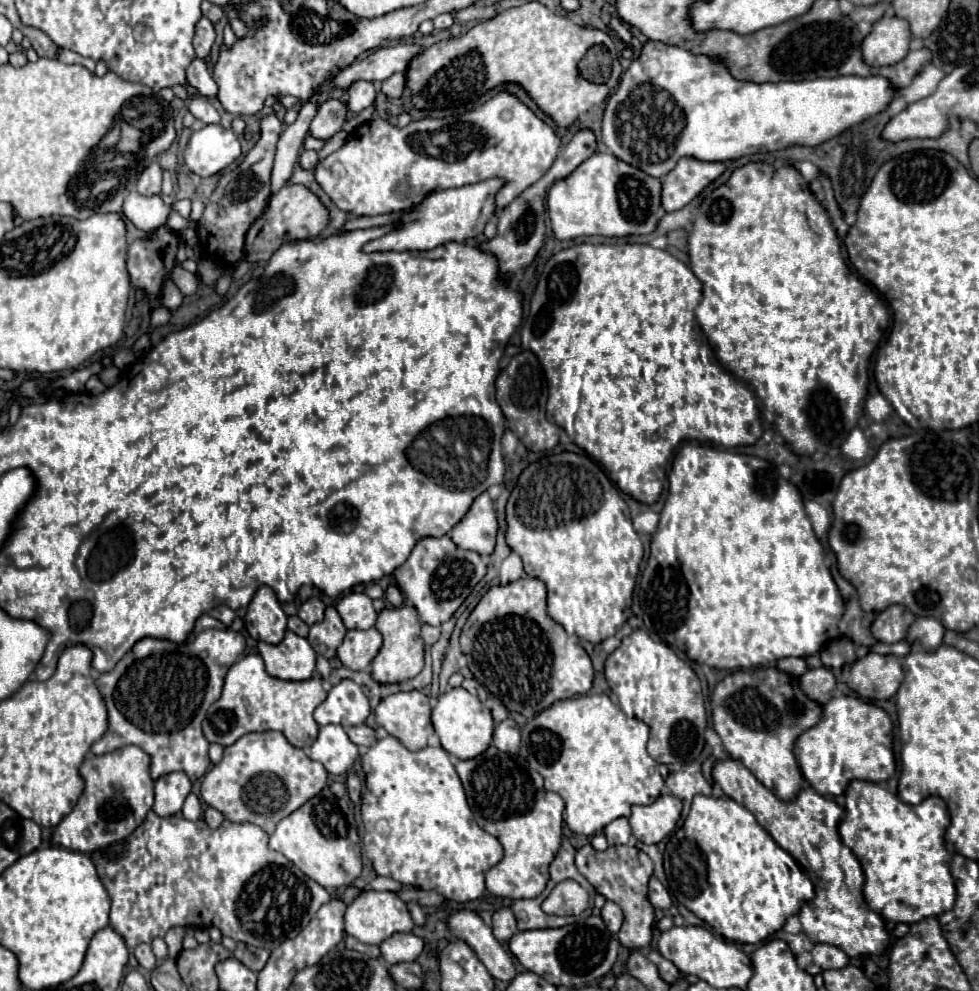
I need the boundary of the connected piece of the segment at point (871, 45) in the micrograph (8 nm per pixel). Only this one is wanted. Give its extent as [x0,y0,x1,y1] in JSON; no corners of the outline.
[861,14,913,66]

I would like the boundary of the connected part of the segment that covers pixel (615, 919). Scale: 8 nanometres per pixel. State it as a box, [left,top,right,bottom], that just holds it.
[601,900,623,934]

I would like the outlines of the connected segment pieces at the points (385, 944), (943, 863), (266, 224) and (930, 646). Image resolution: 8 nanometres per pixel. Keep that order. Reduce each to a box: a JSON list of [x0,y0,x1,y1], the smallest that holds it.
[[381,934,423,966],[839,780,955,924],[245,184,327,262],[907,618,945,650]]

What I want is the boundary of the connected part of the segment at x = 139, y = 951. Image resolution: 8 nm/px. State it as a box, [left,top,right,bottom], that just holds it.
[133,944,157,970]

